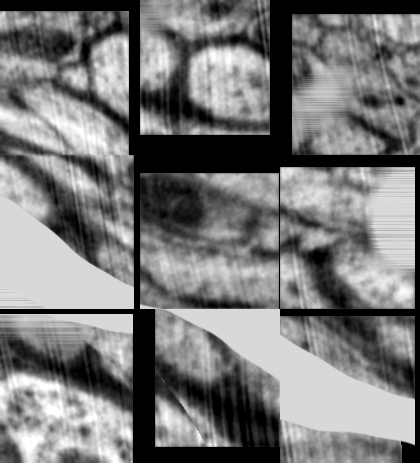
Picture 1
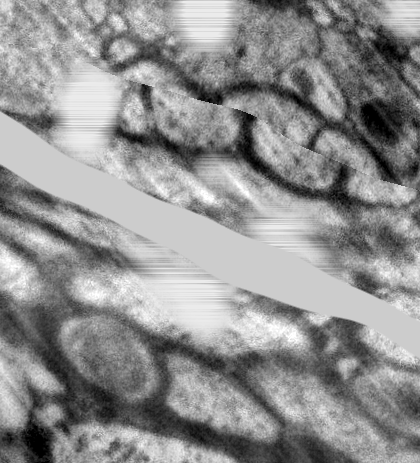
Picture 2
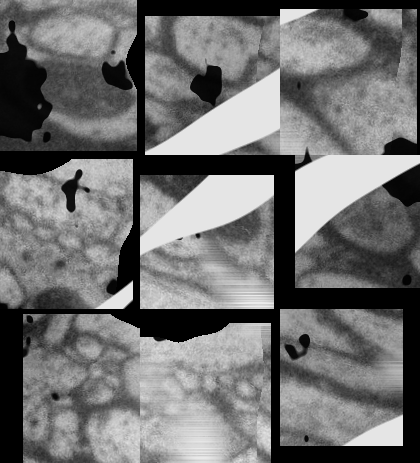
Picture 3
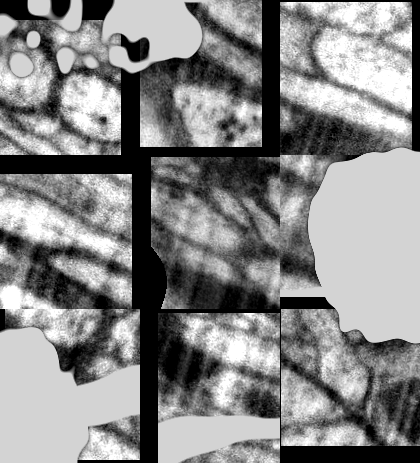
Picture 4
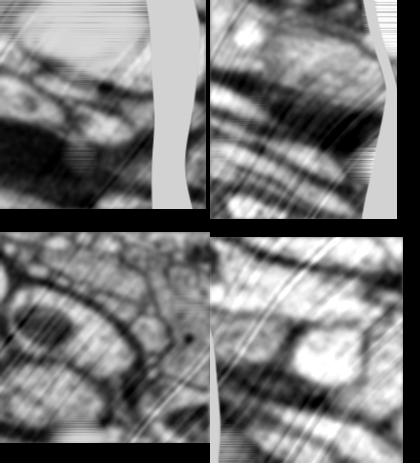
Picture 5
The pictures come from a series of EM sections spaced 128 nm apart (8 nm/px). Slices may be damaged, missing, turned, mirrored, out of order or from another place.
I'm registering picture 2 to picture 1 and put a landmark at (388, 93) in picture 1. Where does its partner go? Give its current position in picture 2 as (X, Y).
(392, 101)

